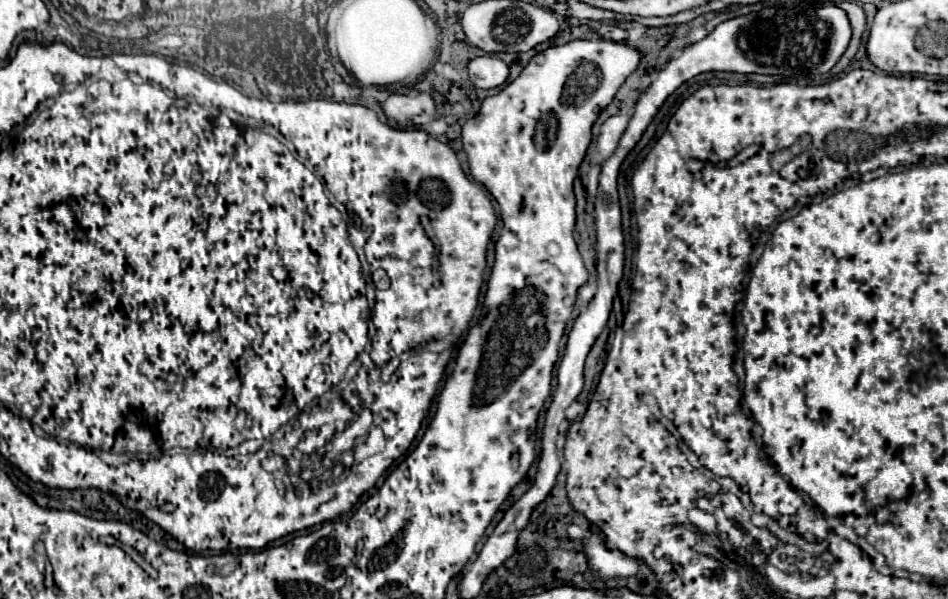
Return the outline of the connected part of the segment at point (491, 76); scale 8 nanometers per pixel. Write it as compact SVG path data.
M480 56L468 62L468 76L476 88L496 88L508 78L508 64L498 56Z

